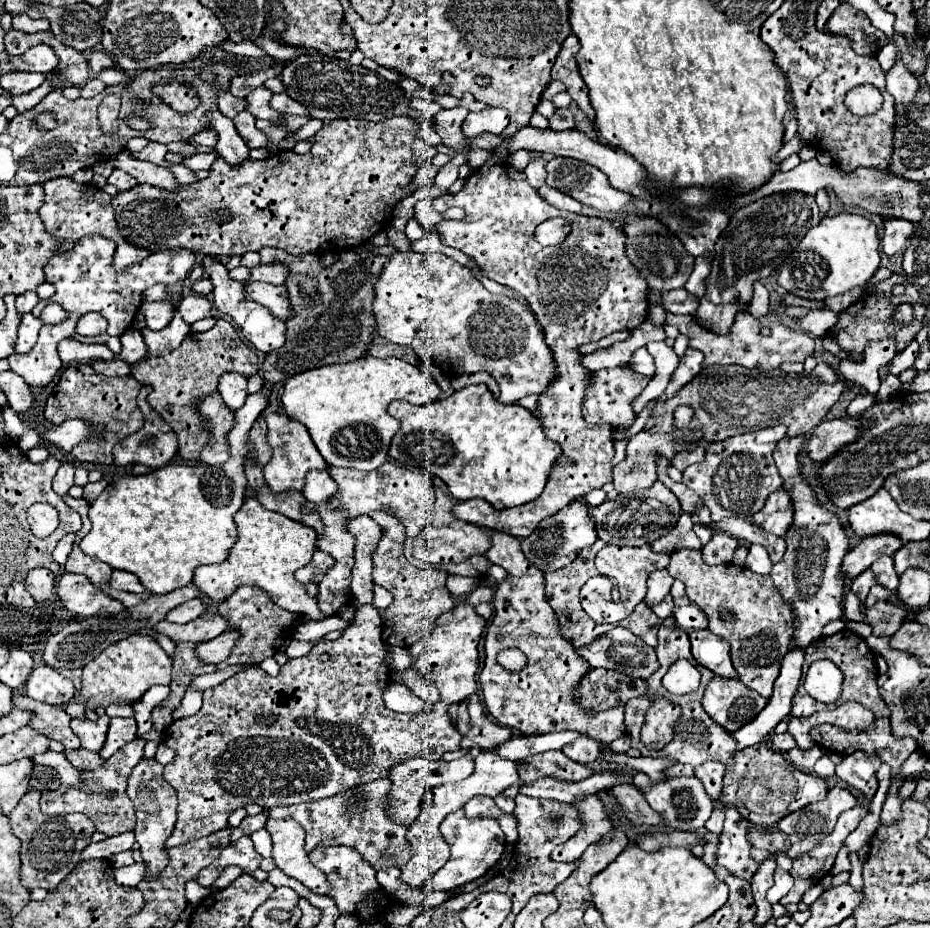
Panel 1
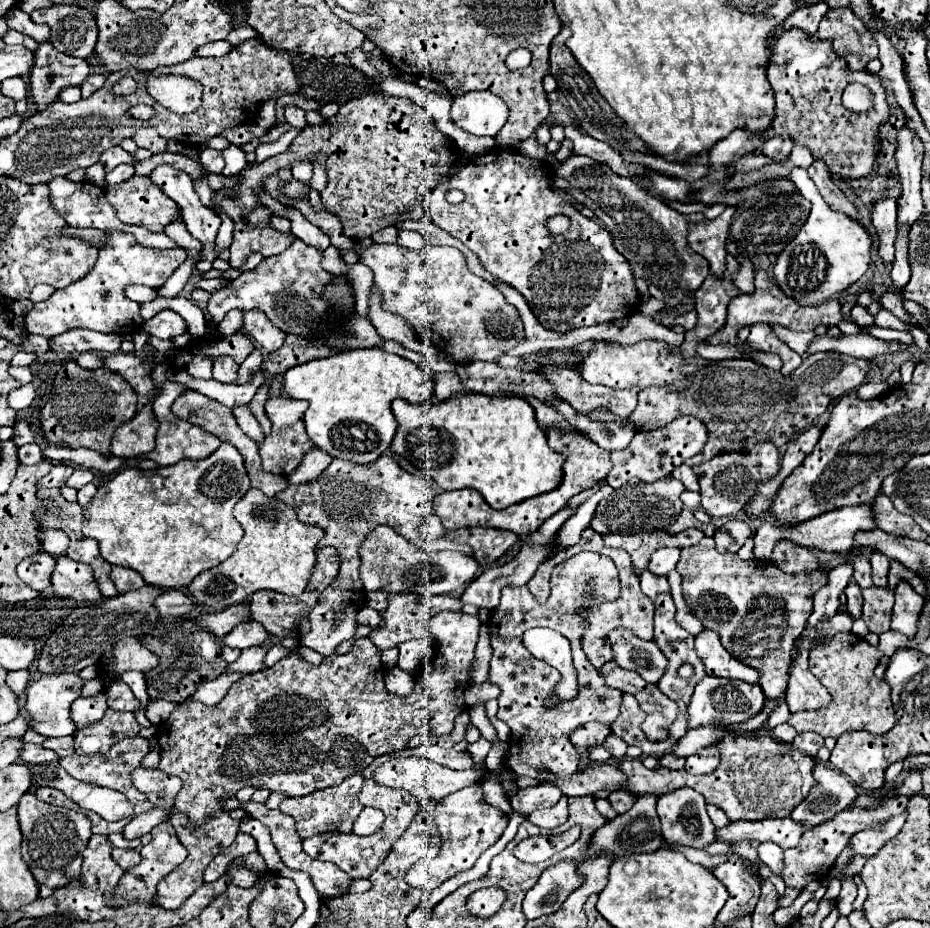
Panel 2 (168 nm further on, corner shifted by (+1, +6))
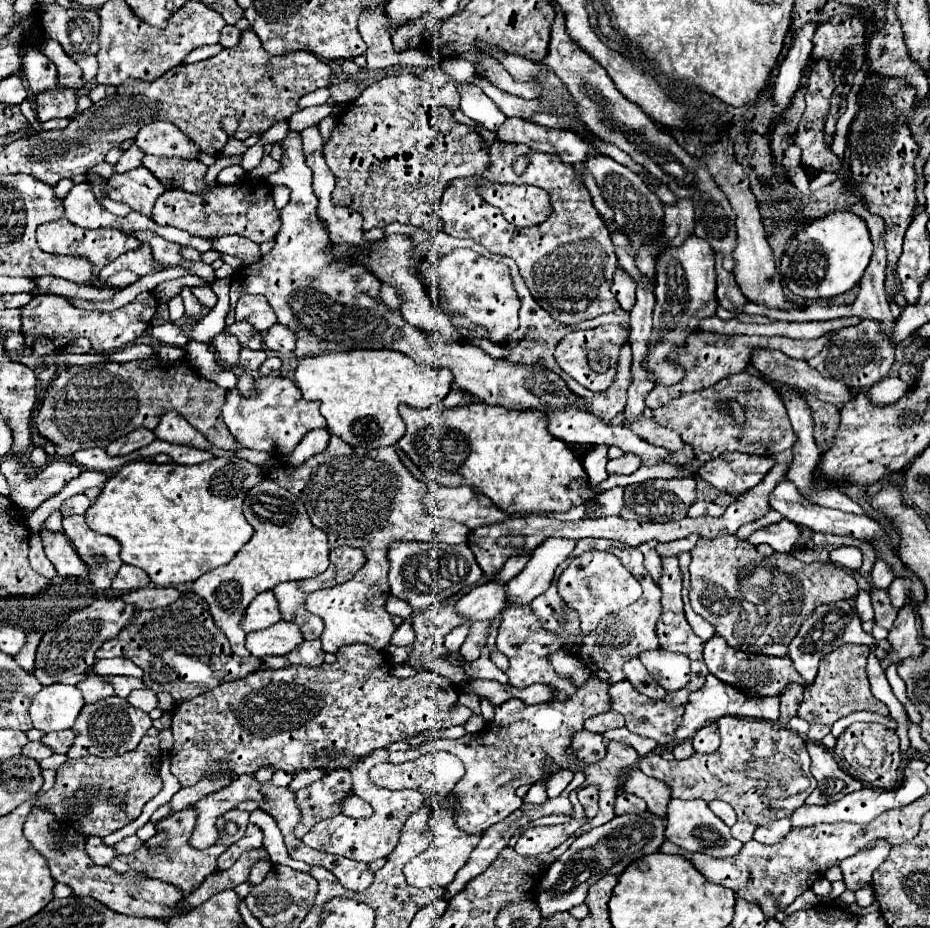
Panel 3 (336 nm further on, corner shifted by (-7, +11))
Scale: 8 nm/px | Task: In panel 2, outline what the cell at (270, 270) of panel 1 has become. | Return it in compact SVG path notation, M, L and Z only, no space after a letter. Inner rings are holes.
M202 279L202 281L198 281L196 285L198 287L202 287L204 291L208 291L208 293L216 293L218 289L222 289L222 287L226 287L230 281L226 281L226 279Z

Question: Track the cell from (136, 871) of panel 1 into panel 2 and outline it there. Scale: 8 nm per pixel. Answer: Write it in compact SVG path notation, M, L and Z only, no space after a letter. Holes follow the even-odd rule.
M112 849L112 857L122 869L132 869L140 863L140 853L136 849Z

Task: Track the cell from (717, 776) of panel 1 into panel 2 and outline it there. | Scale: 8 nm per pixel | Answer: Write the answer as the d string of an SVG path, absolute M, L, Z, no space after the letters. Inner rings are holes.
M716 747L702 749L692 757L686 757L686 771L692 775L710 775L720 763L720 753Z

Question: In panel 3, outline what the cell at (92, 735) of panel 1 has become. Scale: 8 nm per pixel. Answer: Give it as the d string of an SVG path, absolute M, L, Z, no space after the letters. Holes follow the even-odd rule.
M92 676L92 678L88 678L88 680L82 680L82 682L78 682L76 686L78 686L78 690L82 692L86 704L94 704L94 702L104 700L104 698L108 698L108 696L114 694L114 688L112 688L108 682L100 680L98 676Z

